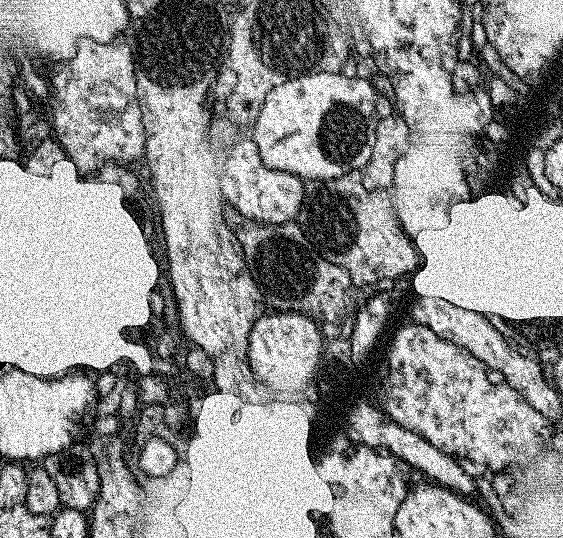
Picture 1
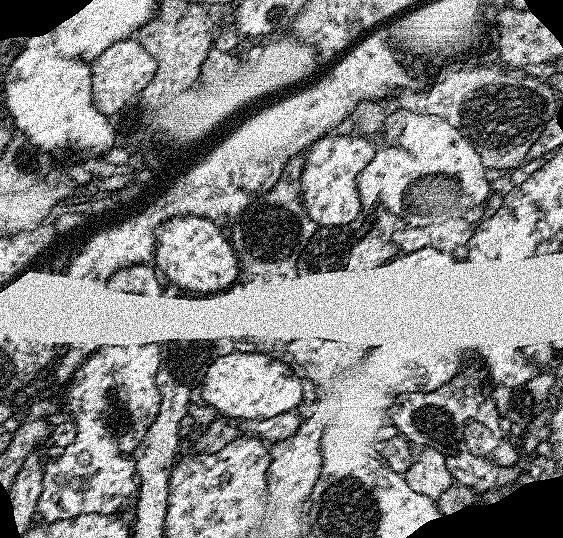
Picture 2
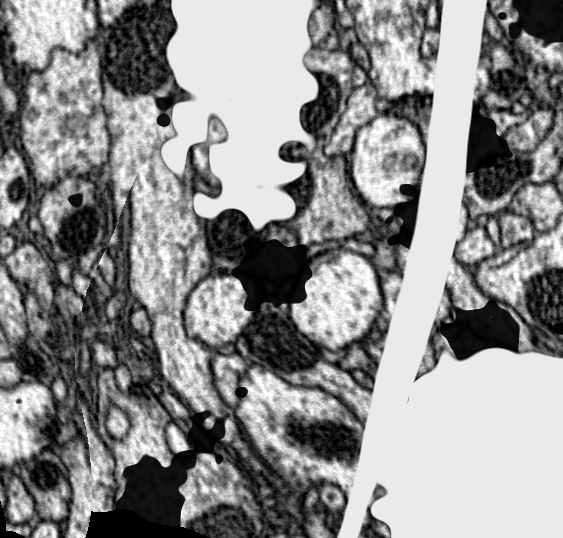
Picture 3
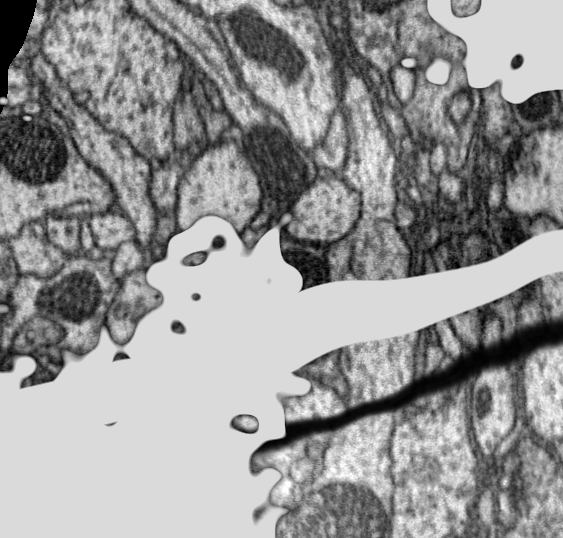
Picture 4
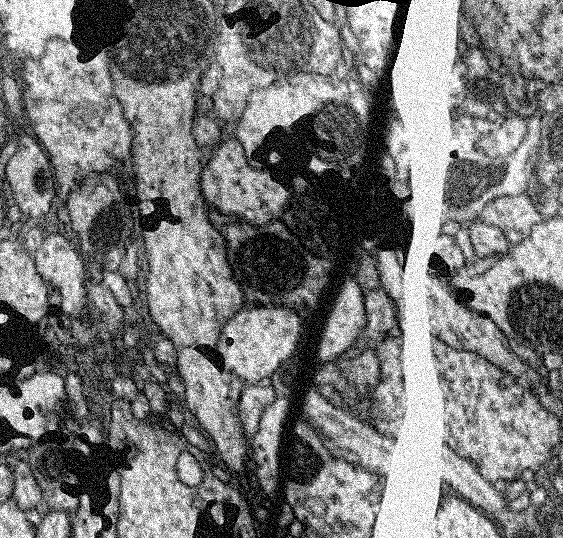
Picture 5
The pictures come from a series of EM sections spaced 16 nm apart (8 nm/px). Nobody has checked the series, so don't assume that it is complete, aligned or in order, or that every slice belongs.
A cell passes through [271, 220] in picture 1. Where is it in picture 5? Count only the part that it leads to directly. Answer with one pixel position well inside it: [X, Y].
[256, 195]

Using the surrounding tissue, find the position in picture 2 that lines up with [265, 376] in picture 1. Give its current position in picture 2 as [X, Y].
[162, 240]

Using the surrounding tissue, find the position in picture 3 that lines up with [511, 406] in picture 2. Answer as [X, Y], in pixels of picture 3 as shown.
[504, 95]

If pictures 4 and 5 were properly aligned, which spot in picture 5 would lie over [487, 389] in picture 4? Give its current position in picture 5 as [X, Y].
[38, 191]

